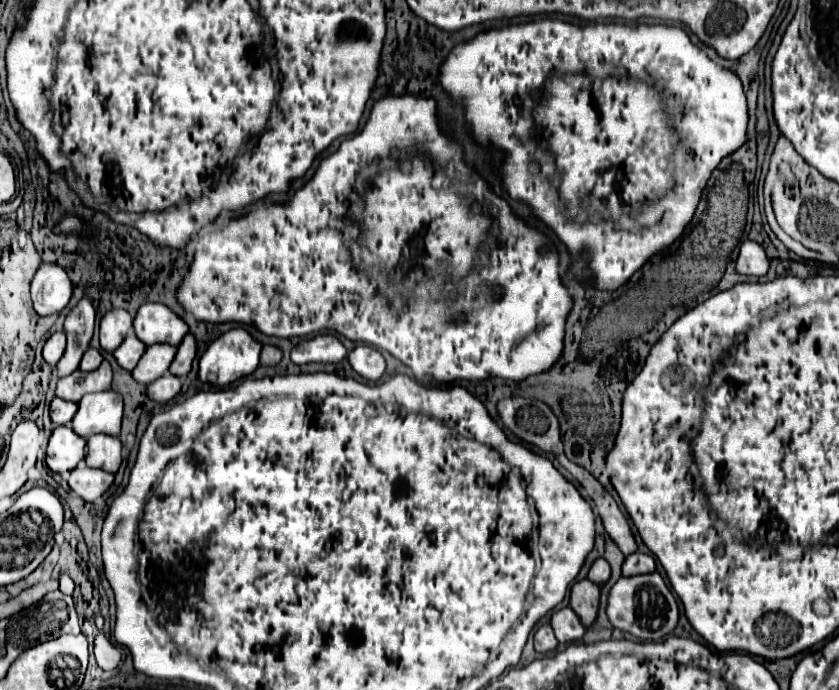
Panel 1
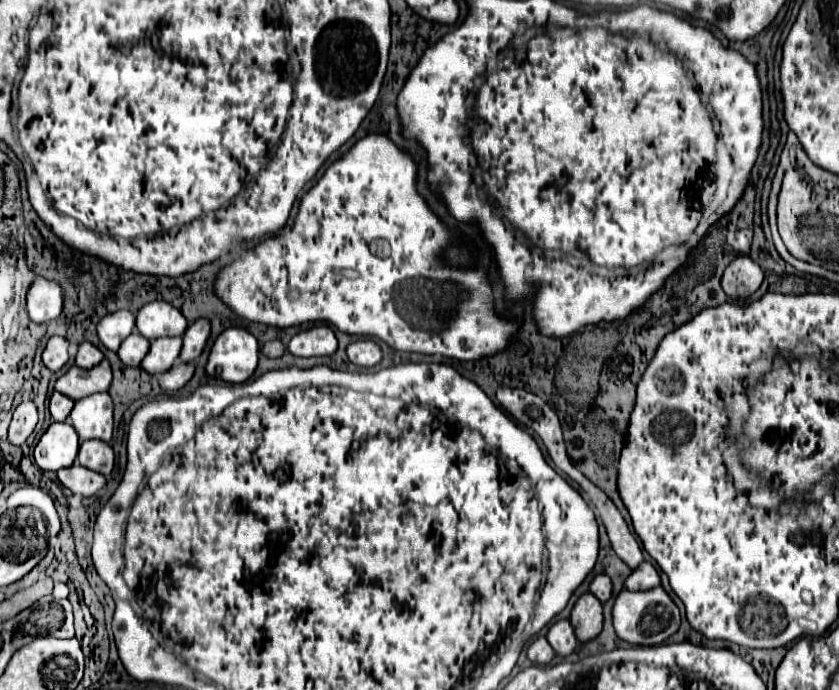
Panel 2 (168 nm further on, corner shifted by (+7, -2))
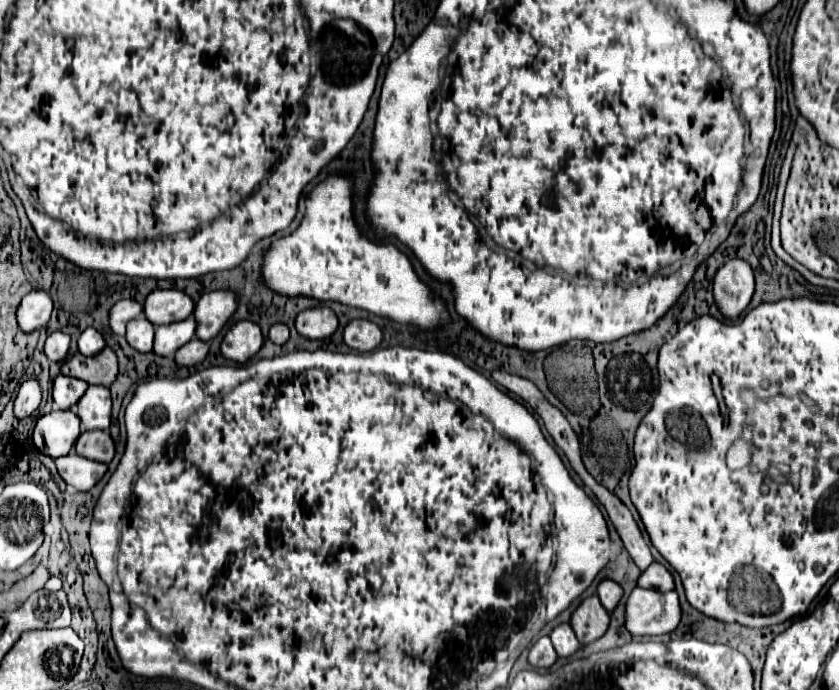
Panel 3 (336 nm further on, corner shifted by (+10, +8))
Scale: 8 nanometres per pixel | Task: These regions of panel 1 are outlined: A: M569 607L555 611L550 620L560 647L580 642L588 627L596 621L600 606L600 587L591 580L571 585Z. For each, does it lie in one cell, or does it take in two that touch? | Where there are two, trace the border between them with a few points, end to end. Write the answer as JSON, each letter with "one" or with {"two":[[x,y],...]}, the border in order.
{"A":{"two":[[569,606],[578,618],[586,629]]}}

